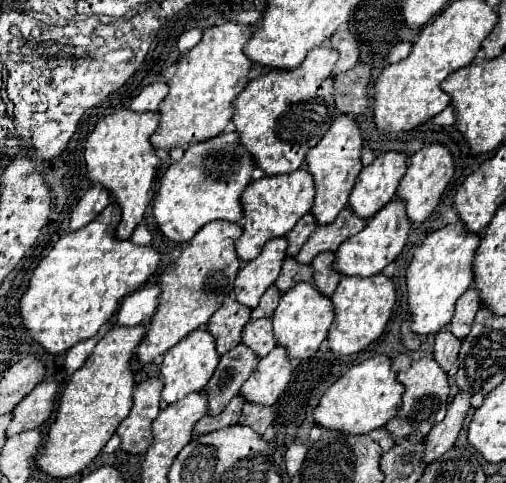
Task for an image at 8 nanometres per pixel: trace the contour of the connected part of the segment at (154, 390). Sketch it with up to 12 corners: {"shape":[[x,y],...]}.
{"shape":[[163,381],[135,387],[133,409],[117,427],[121,449],[145,451],[159,413]]}

